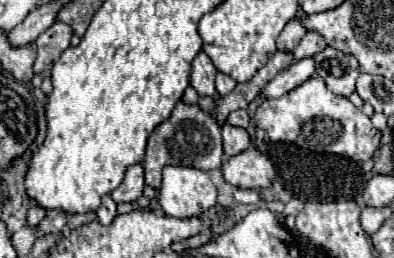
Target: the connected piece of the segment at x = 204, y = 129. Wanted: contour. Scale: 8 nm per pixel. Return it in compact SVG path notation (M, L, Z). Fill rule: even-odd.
M178 102L170 118L164 120L148 138L144 158L144 178L152 188L160 188L164 166L192 166L200 170L216 170L222 166L222 128L214 118L214 112L204 112L198 104Z

